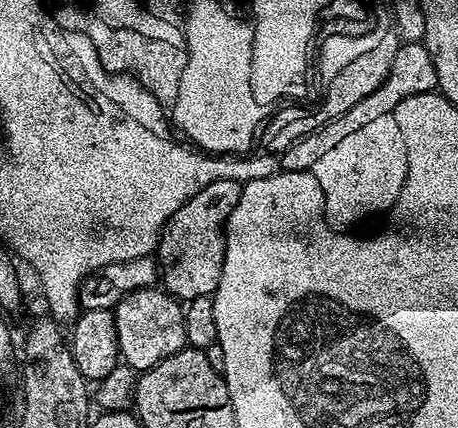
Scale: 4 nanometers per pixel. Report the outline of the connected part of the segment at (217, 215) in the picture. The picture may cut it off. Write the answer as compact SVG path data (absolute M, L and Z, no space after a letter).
M216 180L208 188L200 188L166 223L156 257L161 285L173 298L188 303L193 298L213 295L220 284L226 255L226 221L236 208L236 200L240 200L242 187L243 183L236 180Z

